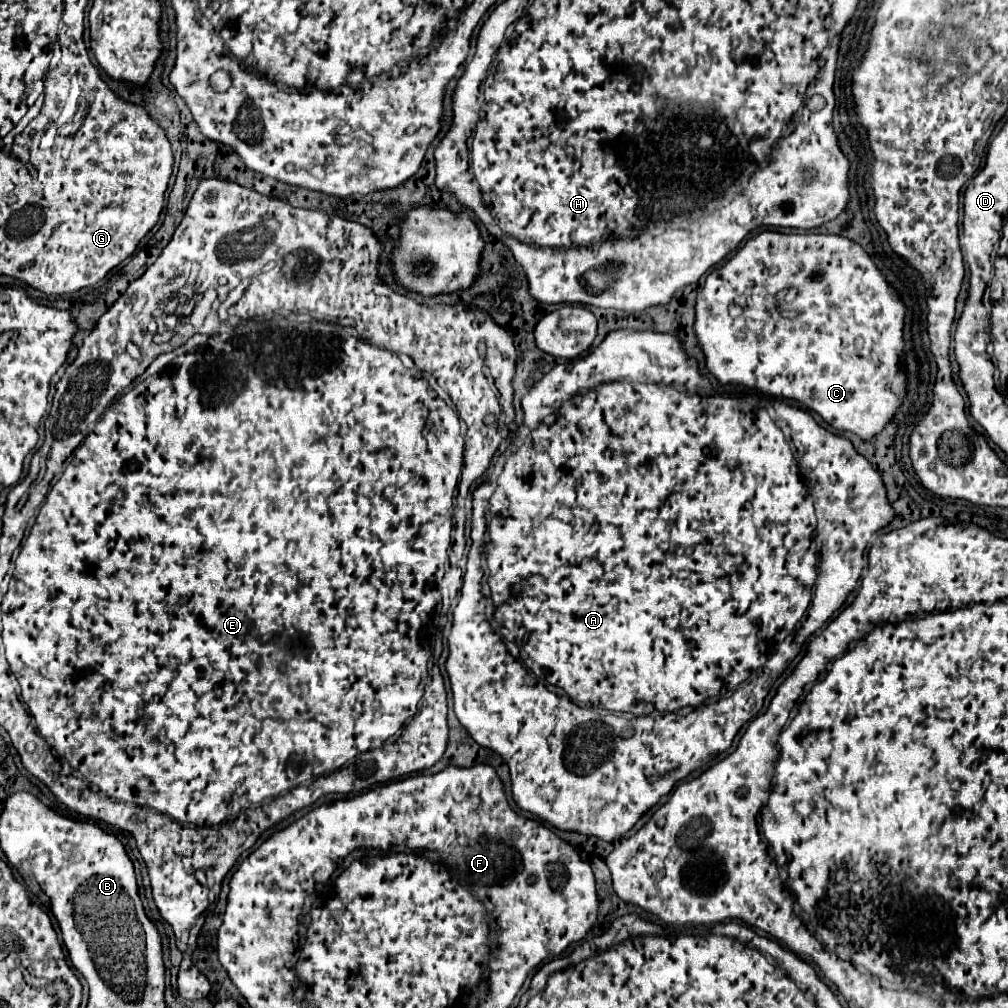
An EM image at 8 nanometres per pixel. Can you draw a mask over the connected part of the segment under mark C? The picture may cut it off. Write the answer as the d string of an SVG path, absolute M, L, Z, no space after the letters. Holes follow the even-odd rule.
M760 232L758 236L750 238L726 264L722 264L720 268L714 268L708 278L706 284L702 288L702 294L698 294L698 304L696 304L696 324L694 330L698 334L700 340L700 348L706 356L706 368L712 376L718 378L720 384L742 384L748 388L758 388L766 394L772 396L782 396L788 400L796 400L800 404L804 404L810 410L816 410L830 426L838 428L838 430L848 430L858 434L862 440L870 440L874 434L878 434L888 422L890 418L896 414L896 410L902 404L904 398L904 388L906 388L906 376L902 374L896 358L902 356L902 326L904 326L904 312L906 306L902 304L898 292L888 286L888 282L884 280L884 276L878 272L878 268L874 266L872 258L852 240L842 238L842 236L834 236L834 234L780 234L780 232ZM784 288L796 288L798 296L788 302L782 304L780 308L774 308L774 298L780 290ZM748 322L762 325L760 332L754 332L748 328Z

